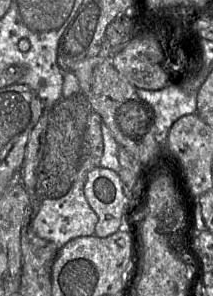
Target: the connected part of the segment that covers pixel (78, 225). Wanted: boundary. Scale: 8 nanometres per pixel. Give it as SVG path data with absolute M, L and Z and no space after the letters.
M81 180L74 181L71 189L65 196L58 199L42 200L38 212L33 218L32 229L34 233L38 237L54 243L59 250L73 239L85 236L95 236L95 227L98 222L98 217L85 198L84 185L85 184L83 184L83 181Z

